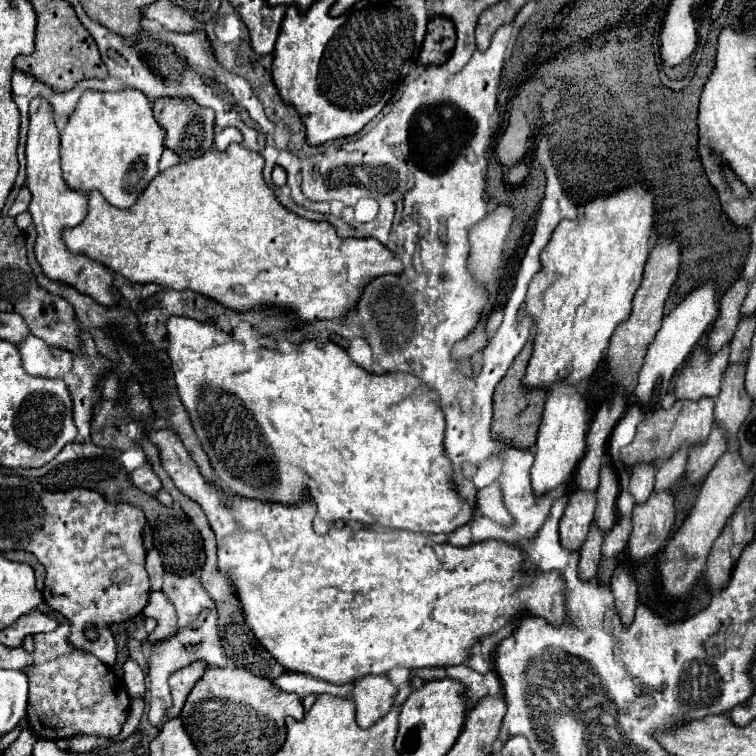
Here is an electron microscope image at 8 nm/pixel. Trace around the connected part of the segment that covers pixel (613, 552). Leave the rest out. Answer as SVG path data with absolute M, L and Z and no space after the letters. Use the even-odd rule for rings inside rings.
M619 518L615 526L605 534L603 558L617 556L621 550L625 550L629 536L631 536L631 518Z

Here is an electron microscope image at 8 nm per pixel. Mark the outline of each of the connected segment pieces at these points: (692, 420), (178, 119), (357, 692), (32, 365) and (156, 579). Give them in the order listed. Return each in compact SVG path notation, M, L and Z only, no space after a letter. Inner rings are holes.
M701 398L697 402L681 400L681 402L675 402L669 410L661 408L653 412L653 416L647 416L639 424L635 440L621 450L621 460L625 462L627 468L633 468L633 464L637 462L661 462L669 458L685 442L691 446L697 442L703 442L713 430L713 422L715 422L713 404L715 404L713 398Z
M159 98L153 106L153 114L161 128L165 130L163 144L179 154L181 160L189 162L193 158L203 156L207 150L213 148L213 128L215 128L215 114L209 108L201 108L193 100L169 100L169 98Z
M367 674L355 682L351 698L357 706L357 722L361 728L369 728L381 716L389 712L395 702L397 688L385 674Z
M27 336L19 344L23 368L29 374L45 376L45 378L63 378L73 368L73 354L63 348L47 346L43 340L35 336Z
M155 548L147 552L146 570L149 575L151 591L161 591L165 569L163 568L162 558Z

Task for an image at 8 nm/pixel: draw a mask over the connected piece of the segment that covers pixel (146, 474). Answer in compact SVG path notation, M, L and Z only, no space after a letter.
M145 462L139 468L135 468L131 472L131 480L135 486L139 486L139 490L147 492L147 494L157 494L161 490L161 480L157 478L157 474L153 472L151 464Z

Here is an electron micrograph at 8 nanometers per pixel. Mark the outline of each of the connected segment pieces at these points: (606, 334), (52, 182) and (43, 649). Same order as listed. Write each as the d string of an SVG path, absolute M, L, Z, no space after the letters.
M633 182L627 188L619 188L609 196L597 196L587 206L583 216L575 220L561 220L555 228L545 252L541 256L543 268L533 278L529 286L529 294L525 300L525 310L533 316L535 322L535 348L527 366L527 374L523 378L527 388L533 386L551 386L557 382L559 370L571 370L569 382L579 384L587 376L593 374L599 360L603 358L609 340L621 324L621 320L629 318L631 300L641 284L643 268L649 256L649 240L655 224L655 196L649 192L645 184Z
M33 98L29 106L29 132L27 132L27 188L31 192L29 214L33 218L33 226L37 230L35 256L41 264L47 278L69 284L77 288L77 292L91 296L105 308L113 308L119 304L113 288L113 272L97 260L91 260L87 254L73 254L67 250L61 234L67 228L81 224L87 216L87 194L79 194L67 188L61 176L59 164L59 130L53 122L51 106L43 98Z
M61 624L51 634L37 634L35 640L35 666L27 668L29 676L29 706L27 716L35 736L59 740L77 734L113 738L129 712L129 694L125 684L93 654L81 652L67 642L69 626Z

